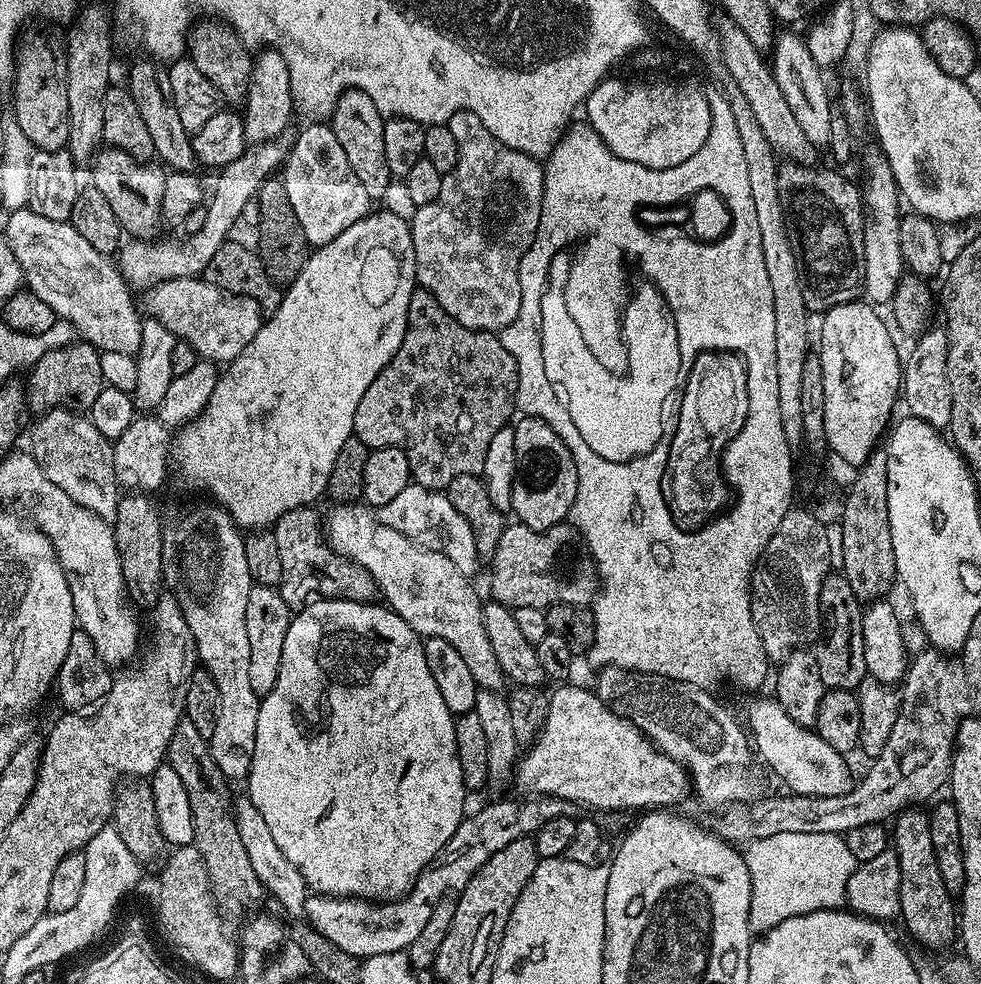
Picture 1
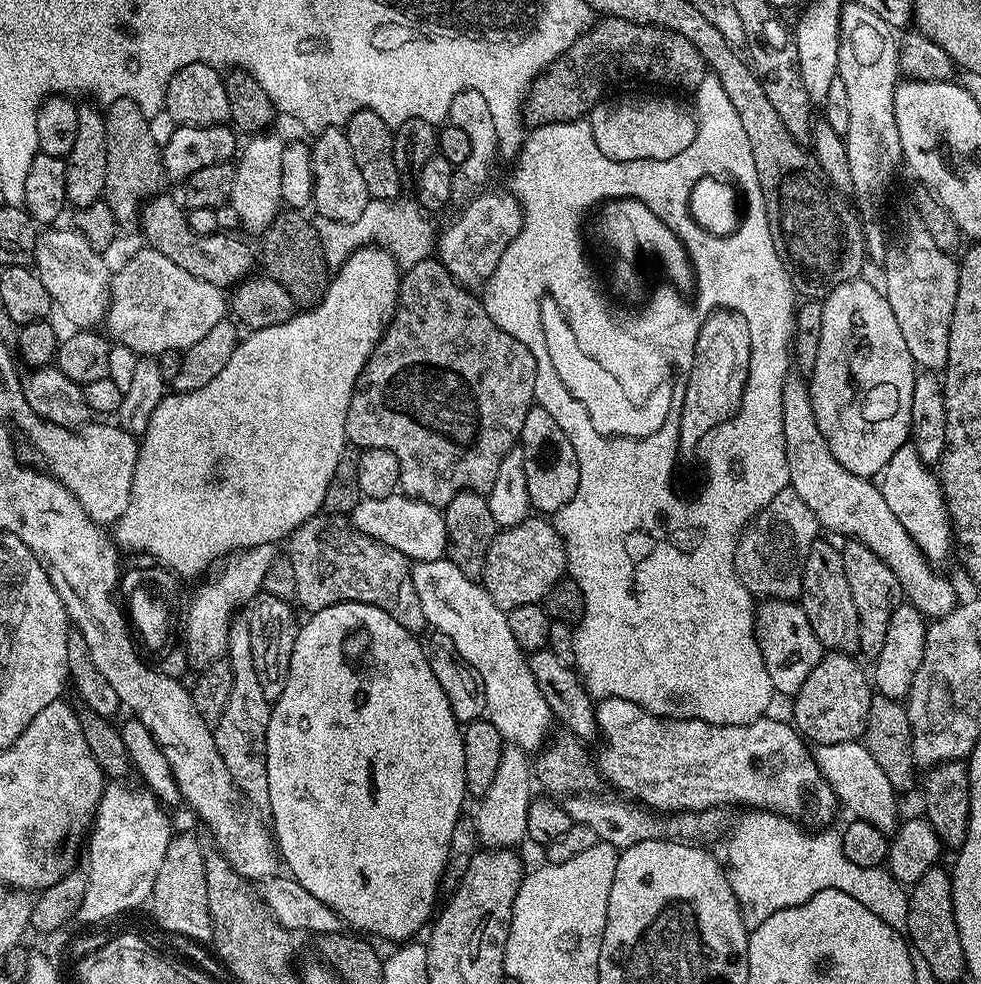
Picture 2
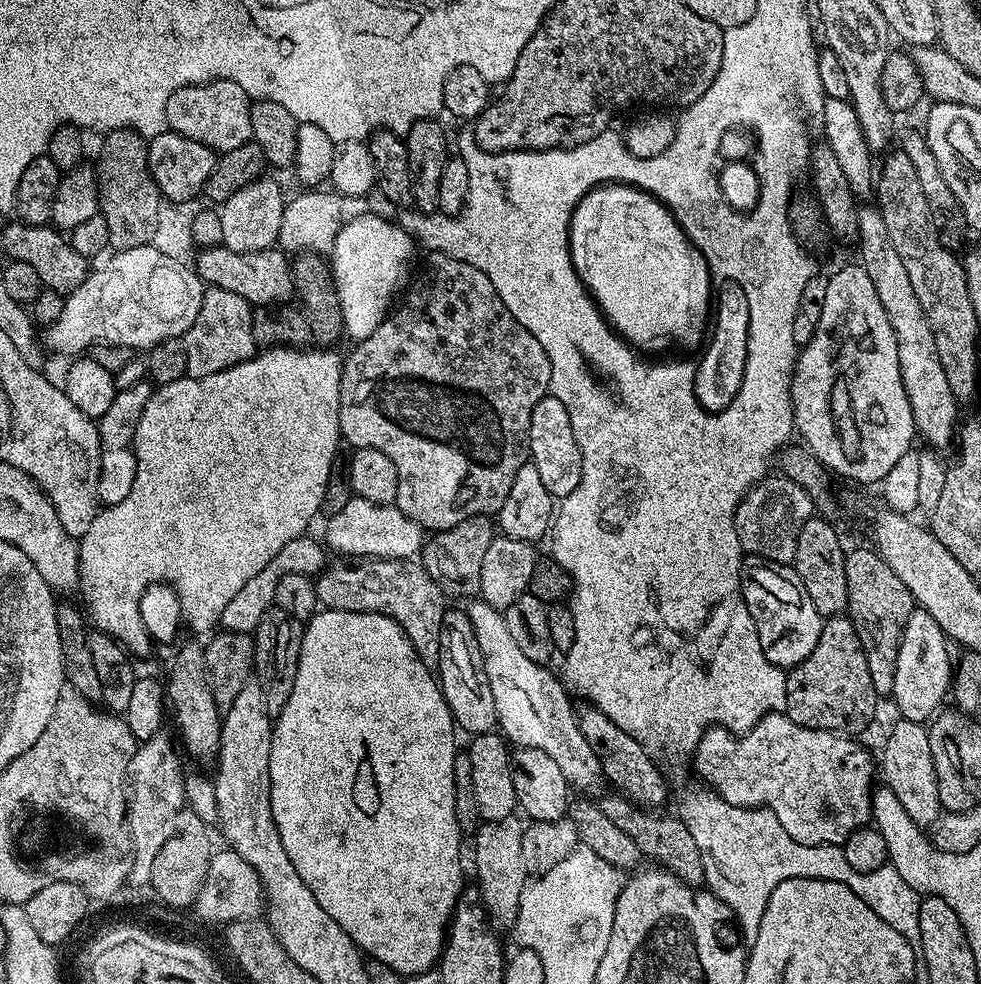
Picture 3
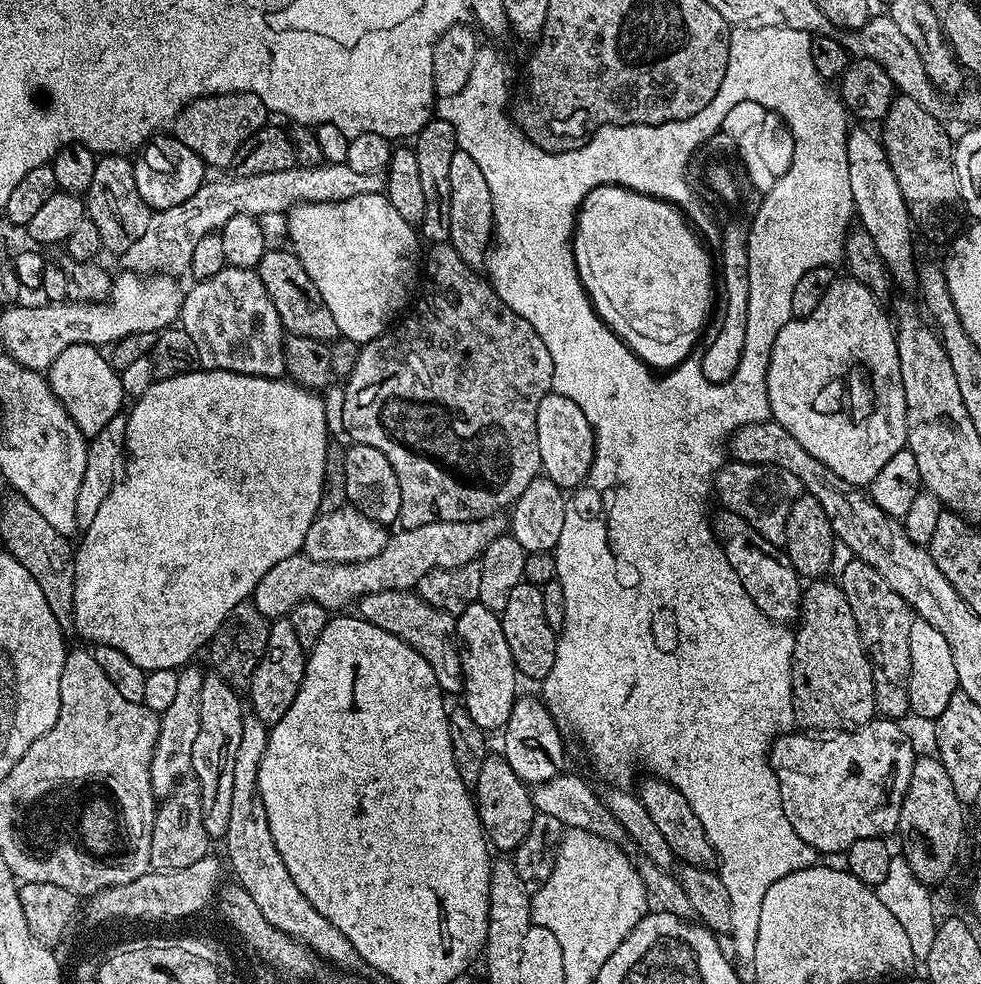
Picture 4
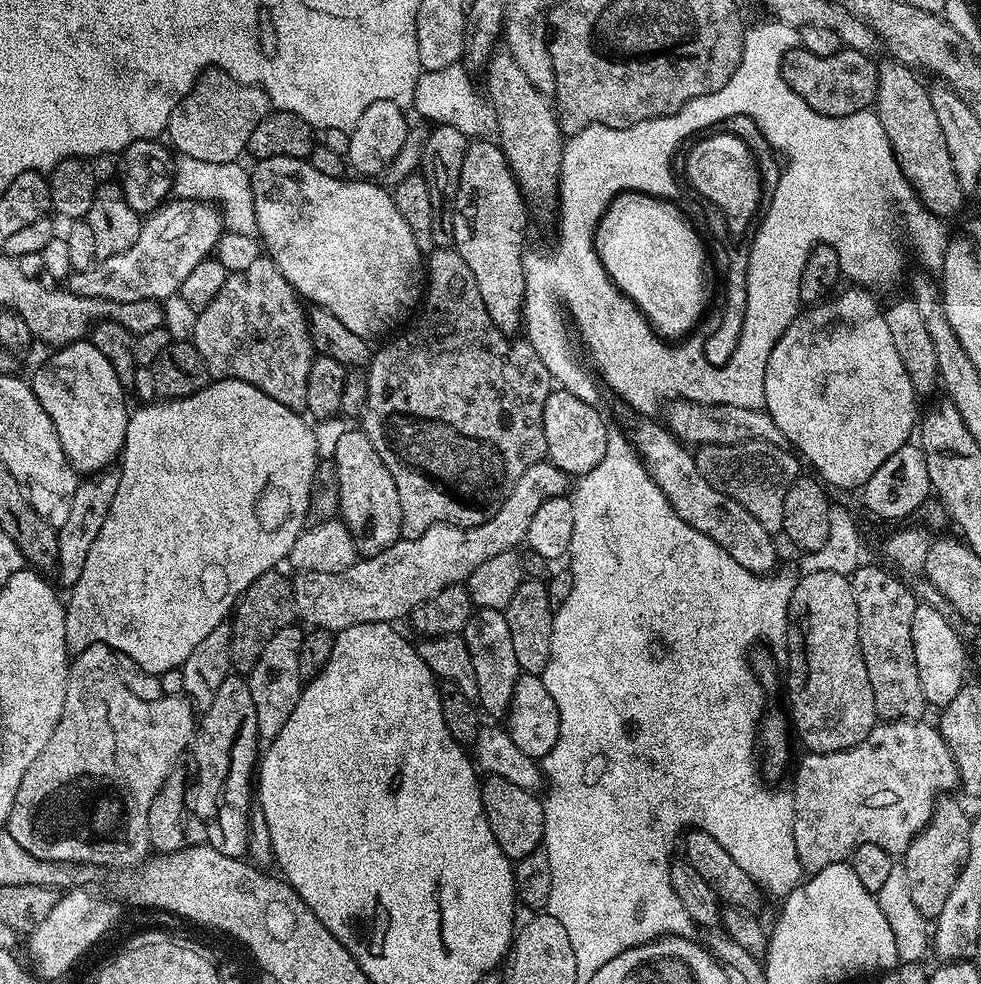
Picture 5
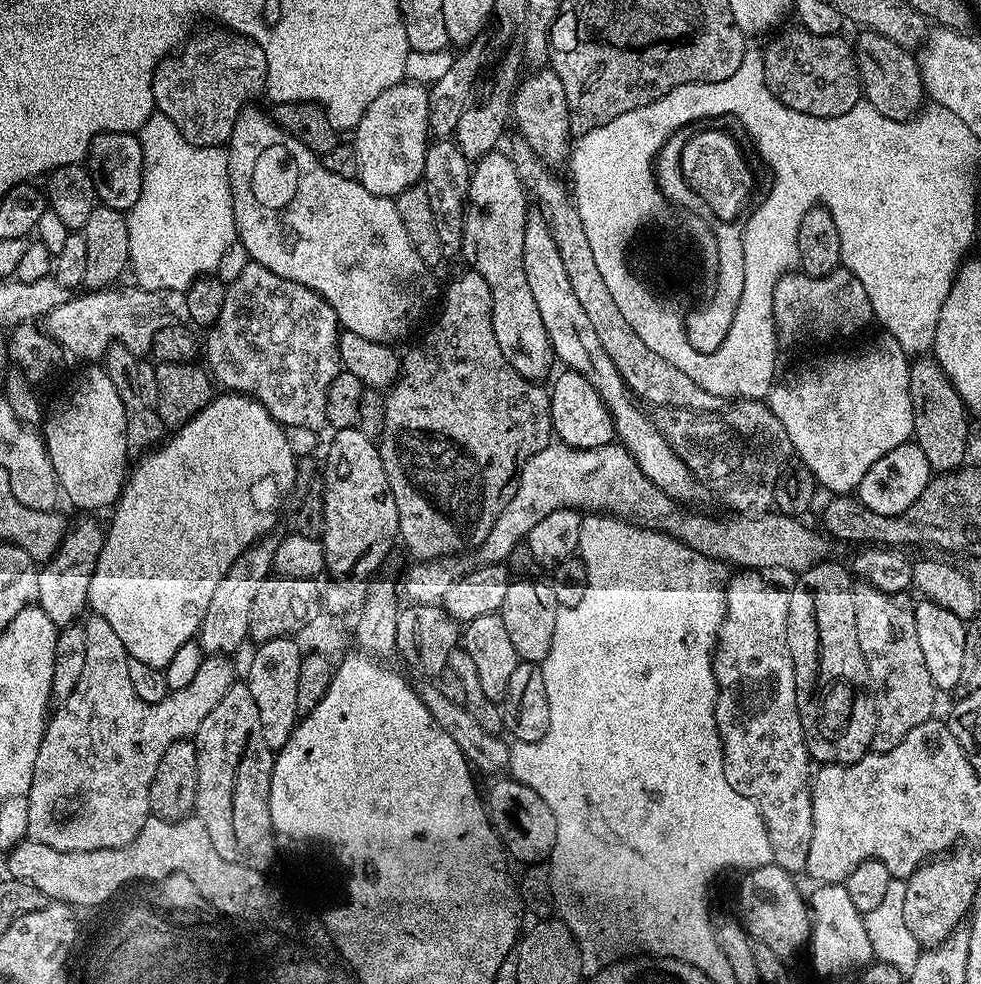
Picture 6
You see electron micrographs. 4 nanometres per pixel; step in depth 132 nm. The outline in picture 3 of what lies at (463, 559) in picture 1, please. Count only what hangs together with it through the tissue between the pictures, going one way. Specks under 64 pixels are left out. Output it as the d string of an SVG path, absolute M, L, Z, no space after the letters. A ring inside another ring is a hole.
M353 495L350 502L346 502L346 506L342 506L342 510L338 510L338 514L327 517L328 525L324 528L324 536L322 540L329 549L332 548L344 558L371 558L373 560L410 560L419 557L420 550L424 546L426 539L425 529L420 527L418 522L414 522L414 518L406 518L406 514L402 514L402 510L398 510L390 504L375 504L374 502L366 502L366 498Z

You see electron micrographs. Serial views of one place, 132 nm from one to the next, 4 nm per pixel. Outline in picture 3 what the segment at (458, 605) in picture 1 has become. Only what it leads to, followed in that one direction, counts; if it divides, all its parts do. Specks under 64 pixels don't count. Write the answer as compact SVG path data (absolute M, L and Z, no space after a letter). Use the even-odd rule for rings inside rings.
M479 598L473 599L469 604L472 605L467 605L466 611L468 620L472 624L474 644L478 649L478 659L483 664L484 673L490 682L490 690L494 694L496 723L504 739L516 748L533 748L542 750L542 754L550 754L550 758L554 758L558 770L562 770L566 782L573 789L594 787L599 780L602 780L598 754L590 750L590 742L586 742L586 738L582 736L577 709L575 707L572 709L572 702L568 698L570 697L569 689L562 683L561 677L557 673L555 676L550 670L551 667L538 662L530 662L530 658L526 658L522 650L518 650L518 645L510 635L501 609L492 608Z

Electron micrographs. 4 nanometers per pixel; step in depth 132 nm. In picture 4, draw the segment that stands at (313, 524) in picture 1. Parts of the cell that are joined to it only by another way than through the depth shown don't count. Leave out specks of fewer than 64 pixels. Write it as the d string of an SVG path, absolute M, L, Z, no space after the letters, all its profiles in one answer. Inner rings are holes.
M395 588L382 590L378 594L366 594L358 601L358 615L365 624L373 624L388 632L397 640L404 640L408 647L418 650L426 662L430 662L430 670L434 670L434 678L438 678L438 686L446 694L463 693L464 671L460 661L460 650L455 641L456 616L446 610L438 610L430 606L415 591Z

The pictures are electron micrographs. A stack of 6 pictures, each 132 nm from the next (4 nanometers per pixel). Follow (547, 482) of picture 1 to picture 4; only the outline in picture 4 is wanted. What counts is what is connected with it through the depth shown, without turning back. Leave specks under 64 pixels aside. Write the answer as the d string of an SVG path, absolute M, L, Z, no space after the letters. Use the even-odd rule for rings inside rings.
M554 390L548 392L546 398L542 398L542 402L538 402L538 454L543 475L548 476L550 482L554 482L559 488L575 490L587 478L594 462L595 453L596 435L592 432L590 422L586 422L586 414L582 414L578 402L570 402L568 396L558 394Z

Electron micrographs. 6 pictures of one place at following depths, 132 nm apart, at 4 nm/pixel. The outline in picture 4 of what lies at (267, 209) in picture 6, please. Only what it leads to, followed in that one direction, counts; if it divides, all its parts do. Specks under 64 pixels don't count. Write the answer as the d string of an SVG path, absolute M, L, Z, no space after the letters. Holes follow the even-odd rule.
M358 194L358 198L346 198L346 202L295 204L286 215L291 251L295 252L302 266L306 266L310 282L318 286L326 310L330 310L334 322L338 322L340 336L363 346L389 331L393 321L409 307L413 299L412 287L415 284L417 287L418 273L422 268L422 240L414 225L406 222L406 218L390 206L384 194Z

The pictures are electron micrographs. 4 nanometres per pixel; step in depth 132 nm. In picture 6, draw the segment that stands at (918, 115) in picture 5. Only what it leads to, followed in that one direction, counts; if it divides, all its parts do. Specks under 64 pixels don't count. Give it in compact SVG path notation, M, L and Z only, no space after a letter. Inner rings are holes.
M864 30L859 34L860 41L855 41L854 51L856 67L860 69L863 99L872 104L878 114L886 114L886 118L913 119L926 100L919 59L909 49L898 46L898 42L892 42L878 32Z

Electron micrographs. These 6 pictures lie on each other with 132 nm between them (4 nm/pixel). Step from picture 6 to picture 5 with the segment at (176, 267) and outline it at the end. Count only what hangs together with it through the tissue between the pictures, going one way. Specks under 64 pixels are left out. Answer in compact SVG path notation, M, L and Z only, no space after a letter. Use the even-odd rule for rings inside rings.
M180 156L174 164L172 192L182 200L200 200L204 204L215 204L222 213L225 229L234 234L250 234L259 237L258 218L254 218L252 178L243 163L198 162L198 158Z

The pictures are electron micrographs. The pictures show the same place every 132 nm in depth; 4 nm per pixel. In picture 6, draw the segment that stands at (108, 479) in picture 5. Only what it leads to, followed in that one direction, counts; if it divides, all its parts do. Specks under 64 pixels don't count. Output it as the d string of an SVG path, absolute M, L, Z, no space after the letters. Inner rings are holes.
M80 520L64 533L64 541L53 556L40 568L36 604L46 610L50 622L58 626L75 624L88 603L88 587L96 569L96 560L104 545L105 529L96 520Z

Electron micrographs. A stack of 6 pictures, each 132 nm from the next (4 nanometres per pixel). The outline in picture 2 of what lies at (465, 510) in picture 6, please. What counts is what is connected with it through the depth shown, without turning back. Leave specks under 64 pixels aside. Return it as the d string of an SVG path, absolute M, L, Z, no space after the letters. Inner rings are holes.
M429 258L419 262L413 269L405 271L400 277L400 297L396 303L396 312L392 315L392 321L384 335L376 342L376 348L370 354L366 366L356 383L354 394L350 398L350 410L346 410L346 440L349 445L361 450L366 448L385 448L398 458L400 467L399 491L405 496L412 496L415 500L421 500L434 507L443 509L445 504L454 499L459 492L487 493L494 486L494 480L498 478L498 466L502 466L502 458L510 454L512 448L517 447L522 425L526 423L526 414L532 407L536 395L534 394L534 382L536 381L536 359L534 354L518 338L506 334L486 314L483 299L473 294L464 285L458 283L446 270L446 266L439 259Z

